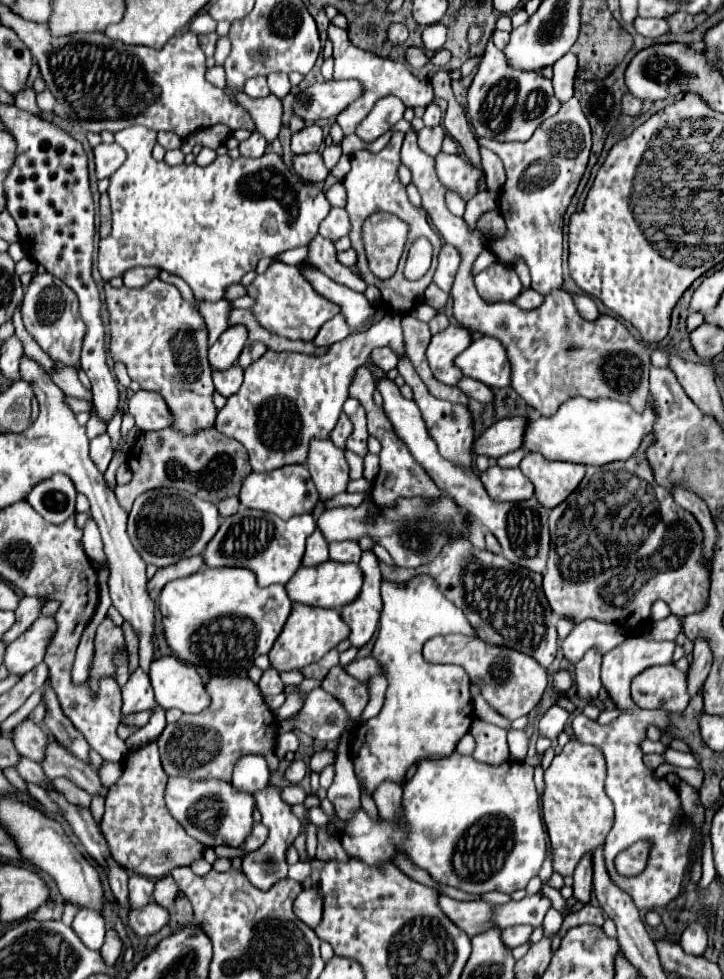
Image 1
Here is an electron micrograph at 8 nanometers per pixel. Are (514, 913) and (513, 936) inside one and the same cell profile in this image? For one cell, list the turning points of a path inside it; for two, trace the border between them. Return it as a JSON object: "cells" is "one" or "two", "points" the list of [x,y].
{"cells":"two","points":[[501,930],[507,929],[512,925],[521,924],[528,924],[529,926],[535,928]]}

